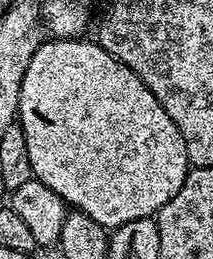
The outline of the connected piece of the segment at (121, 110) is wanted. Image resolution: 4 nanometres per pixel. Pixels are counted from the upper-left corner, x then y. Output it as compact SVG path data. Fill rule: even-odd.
M50 38L39 44L36 54L32 54L32 62L28 62L28 70L24 70L16 120L24 130L24 142L28 146L28 159L32 161L34 179L44 182L44 186L48 186L48 190L55 192L71 209L88 214L88 218L100 222L100 226L113 230L136 218L153 217L173 198L176 190L184 186L184 178L192 165L186 153L184 138L180 138L180 130L176 130L176 122L172 122L164 106L156 102L156 94L152 94L152 90L148 90L148 86L140 82L136 73L124 66L124 62L112 58L112 54L108 54L108 50L101 48L93 39L86 39Z

